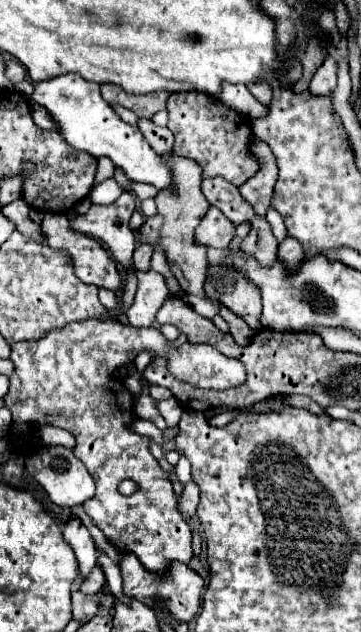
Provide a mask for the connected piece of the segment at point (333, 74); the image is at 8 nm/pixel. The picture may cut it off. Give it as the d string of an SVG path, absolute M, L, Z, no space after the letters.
M325 59L323 67L319 67L319 71L315 73L309 91L313 95L329 95L337 85L337 63L333 59Z

